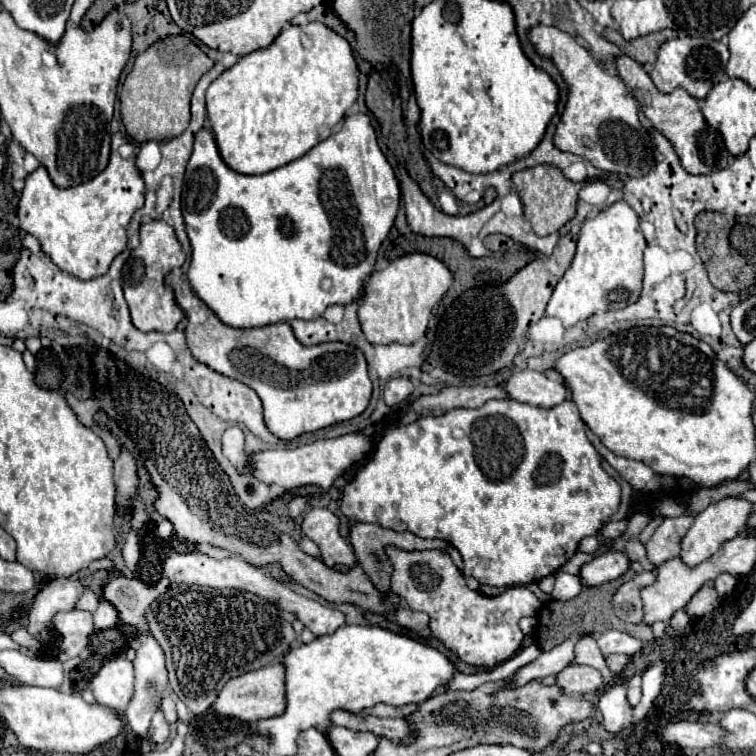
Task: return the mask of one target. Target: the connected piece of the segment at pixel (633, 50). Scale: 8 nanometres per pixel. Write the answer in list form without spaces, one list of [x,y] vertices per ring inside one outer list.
[[[605,29],[603,31],[603,37],[611,43],[615,43],[625,55],[629,55],[631,59],[635,59],[637,63],[645,65],[645,63],[653,63],[655,57],[657,57],[657,49],[667,41],[667,39],[673,39],[677,37],[677,33],[673,29],[663,29],[659,33],[651,33],[647,37],[639,37],[635,41],[623,41],[621,33],[619,31],[613,31],[613,29]]]

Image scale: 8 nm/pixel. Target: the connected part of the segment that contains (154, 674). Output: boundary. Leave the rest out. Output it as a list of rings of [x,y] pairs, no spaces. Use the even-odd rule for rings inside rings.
[[[151,633],[139,637],[139,647],[137,647],[137,659],[133,661],[135,665],[135,697],[129,703],[127,711],[125,711],[125,719],[129,723],[129,729],[135,735],[143,735],[149,729],[151,717],[153,713],[159,709],[161,699],[167,695],[167,671],[165,671],[165,655],[163,649],[159,647],[159,643],[153,639]]]

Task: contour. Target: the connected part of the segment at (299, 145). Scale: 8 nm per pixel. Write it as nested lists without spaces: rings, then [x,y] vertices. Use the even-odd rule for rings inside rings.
[[[319,21],[283,27],[269,47],[241,57],[231,69],[223,71],[205,93],[207,117],[221,159],[243,175],[263,175],[299,159],[321,141],[319,129],[333,129],[355,103],[357,77],[359,71],[351,45],[335,31]]]

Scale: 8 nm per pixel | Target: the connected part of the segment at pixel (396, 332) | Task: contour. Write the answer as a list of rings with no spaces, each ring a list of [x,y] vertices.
[[[411,253],[394,260],[378,256],[373,273],[363,287],[363,299],[357,317],[363,335],[371,345],[415,343],[427,329],[431,309],[441,301],[453,281],[451,271],[431,255]]]

